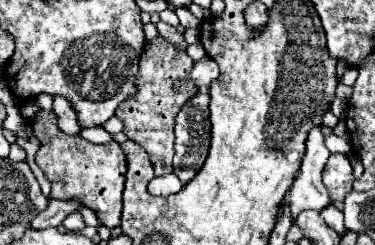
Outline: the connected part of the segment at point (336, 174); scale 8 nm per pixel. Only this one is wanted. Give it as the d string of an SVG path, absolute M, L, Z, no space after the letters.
M330 154L328 164L324 166L324 186L332 198L332 202L344 200L344 196L352 190L352 166L346 154Z

